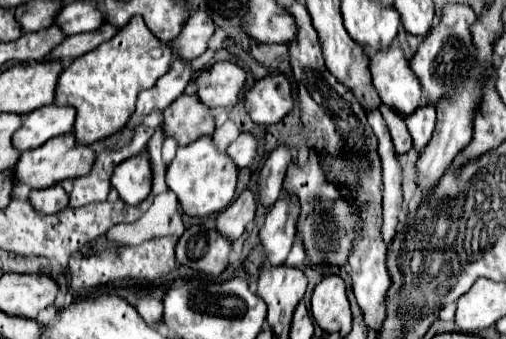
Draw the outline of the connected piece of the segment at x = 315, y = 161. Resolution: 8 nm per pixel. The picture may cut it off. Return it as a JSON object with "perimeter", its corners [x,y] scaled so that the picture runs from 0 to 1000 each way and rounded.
{"perimeter":[[[615,445],[607,493],[591,499],[591,487],[579,475],[563,546],[575,575],[583,575],[595,599],[595,634],[587,652],[587,676],[595,681],[603,746],[615,776],[658,776],[658,782],[682,782],[686,740],[694,735],[694,693],[702,693],[702,658],[694,658],[694,634],[686,634],[686,611],[678,611],[678,587],[670,587],[662,552],[638,528],[638,504],[630,493],[630,463],[623,445]]]}

